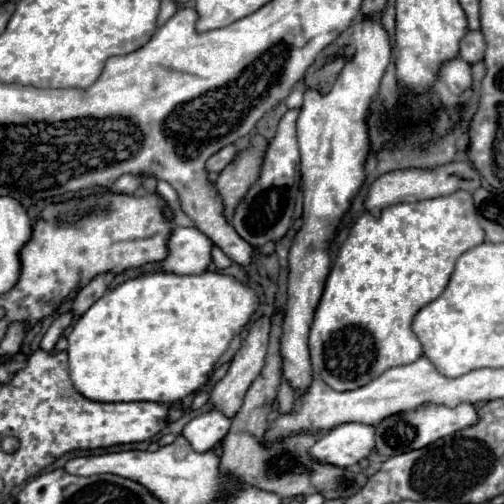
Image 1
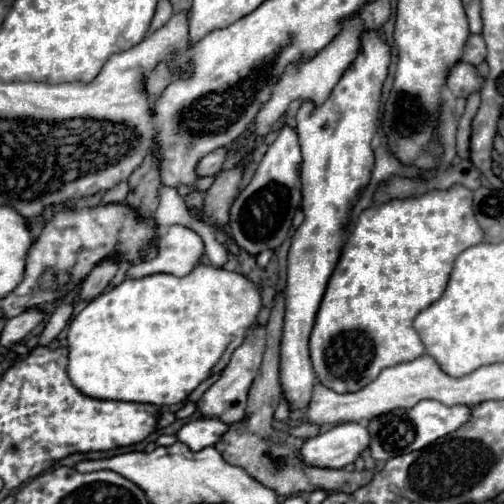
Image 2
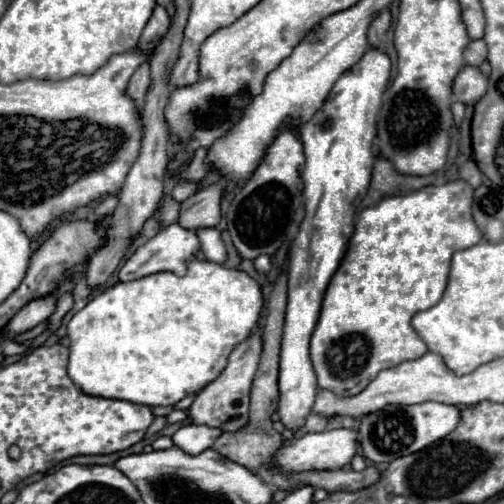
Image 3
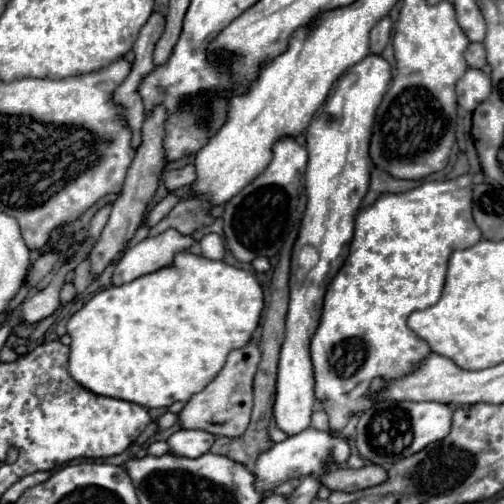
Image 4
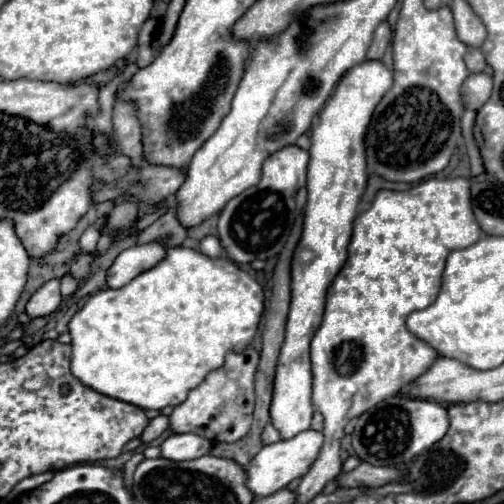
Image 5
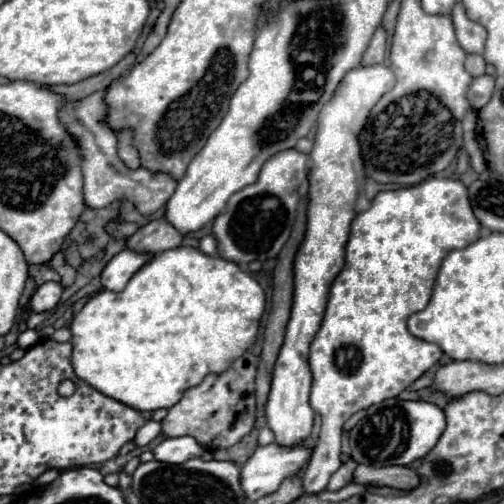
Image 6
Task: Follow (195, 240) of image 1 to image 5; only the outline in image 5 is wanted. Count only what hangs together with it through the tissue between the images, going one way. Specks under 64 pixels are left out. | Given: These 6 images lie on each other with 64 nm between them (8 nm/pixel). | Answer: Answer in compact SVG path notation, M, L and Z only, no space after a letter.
M152 244L152 248L136 248L136 246L126 248L108 268L106 282L110 288L122 288L140 272L152 268L152 264L158 264L162 258L164 248L156 248L156 244Z

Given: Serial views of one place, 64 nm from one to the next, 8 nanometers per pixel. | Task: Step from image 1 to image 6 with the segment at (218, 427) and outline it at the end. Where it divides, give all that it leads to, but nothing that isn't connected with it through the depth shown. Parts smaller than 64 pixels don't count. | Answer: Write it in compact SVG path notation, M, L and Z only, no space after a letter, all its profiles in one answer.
M180 436L180 438L166 438L152 452L154 452L154 460L158 462L182 464L190 458L200 458L204 454L204 448L196 444L192 436Z

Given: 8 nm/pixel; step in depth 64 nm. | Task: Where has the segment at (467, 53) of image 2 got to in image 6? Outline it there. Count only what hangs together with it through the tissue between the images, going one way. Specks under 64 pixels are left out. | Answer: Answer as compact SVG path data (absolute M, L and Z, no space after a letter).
M468 54L466 56L466 72L470 76L482 76L484 74L484 68L486 68L486 62L482 56L476 56L476 54Z

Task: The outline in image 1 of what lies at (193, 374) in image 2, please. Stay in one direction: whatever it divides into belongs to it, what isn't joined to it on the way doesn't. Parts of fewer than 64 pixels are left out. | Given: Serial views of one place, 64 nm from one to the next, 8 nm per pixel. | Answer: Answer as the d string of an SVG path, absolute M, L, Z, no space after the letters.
M204 270L200 274L192 274L192 276L176 276L176 274L168 274L168 272L152 272L152 274L144 274L140 278L132 278L122 282L120 286L116 286L114 290L108 290L100 300L96 300L72 326L72 332L68 334L68 366L70 366L70 380L74 384L74 388L96 402L136 402L136 400L146 400L146 402L158 402L158 404L174 404L184 400L188 394L194 394L200 386L206 384L206 380L212 376L214 368L218 366L220 358L224 356L224 352L228 350L230 342L234 340L234 336L238 336L238 332L242 330L242 326L246 326L250 322L250 318L254 316L258 308L258 296L252 288L244 286L240 280L236 280L234 276L226 276L220 272L212 272L212 270Z

